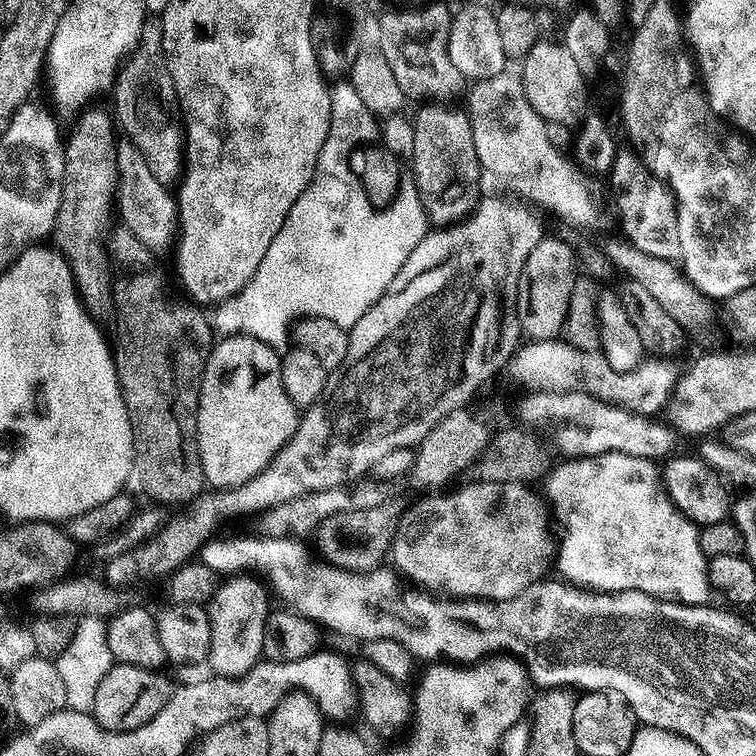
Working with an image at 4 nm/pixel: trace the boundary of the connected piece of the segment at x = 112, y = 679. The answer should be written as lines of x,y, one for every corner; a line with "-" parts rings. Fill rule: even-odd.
113,663
106,678
98,682
98,691
94,694
94,706
90,715
111,732
129,732
150,722
156,717
158,710
166,706
174,691
174,684
171,684
162,673
163,671
155,668

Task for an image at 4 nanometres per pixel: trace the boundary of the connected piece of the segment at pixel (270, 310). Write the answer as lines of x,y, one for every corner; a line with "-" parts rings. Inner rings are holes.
348,78
333,83
331,90
332,121
326,142
322,142
322,150
318,154
314,178
310,186
302,190
298,202
290,206
282,222
282,230
278,230
274,242
270,242
270,250
266,250
247,286
232,297
234,310
228,318
228,325
234,326
239,334
245,331
277,350
289,343
290,329
297,318
321,316
342,329
350,330
354,322
358,322
358,318
362,318
362,314
382,298
386,286
394,282
394,274
398,274
406,258
410,258
410,250
417,248
420,239
430,231
430,221
422,206
422,198
416,193
415,183
401,183
400,193
389,208
376,208
366,198
360,178
352,167
352,153
358,146
371,145
375,141
372,139
381,135
382,128
378,116
362,103

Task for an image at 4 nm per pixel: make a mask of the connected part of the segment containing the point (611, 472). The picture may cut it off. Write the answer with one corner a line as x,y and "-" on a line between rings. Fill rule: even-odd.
607,452
606,454
602,454
601,456
581,456
579,458
568,458
563,462
564,464
560,464
551,469
547,473
546,479
543,481
544,484
544,492
546,495
552,499
552,504
556,507
556,516
560,519
560,524
564,527
564,537
559,537
558,540
558,551
554,556
554,568
557,568
558,571
561,572
562,575
565,576
566,579
569,580
572,584
577,584
580,588
593,588
596,592
608,592
607,594
615,594
618,592
645,592
646,594
650,594
651,596
659,596
661,598
667,598
670,600
678,600
682,604
708,604
711,601
711,596
714,596
714,589
711,582
708,581
708,560
705,557
704,551
702,550
702,546
700,545
700,528
697,525
692,525
693,522
689,517
683,515
683,513
679,512
677,508
672,505
672,500
668,497
668,493
666,491
665,485
662,483
662,472
660,472
656,467
658,467
657,461
655,460
647,460
644,457
631,456
630,454
622,454
621,452

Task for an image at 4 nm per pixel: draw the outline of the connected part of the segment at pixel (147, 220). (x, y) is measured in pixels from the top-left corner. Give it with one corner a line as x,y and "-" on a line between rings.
117,143
116,149
116,199
115,207
122,219
123,227
138,238
153,254
160,254
163,248
171,249
178,236
178,204
169,189
146,166
146,158
132,144

